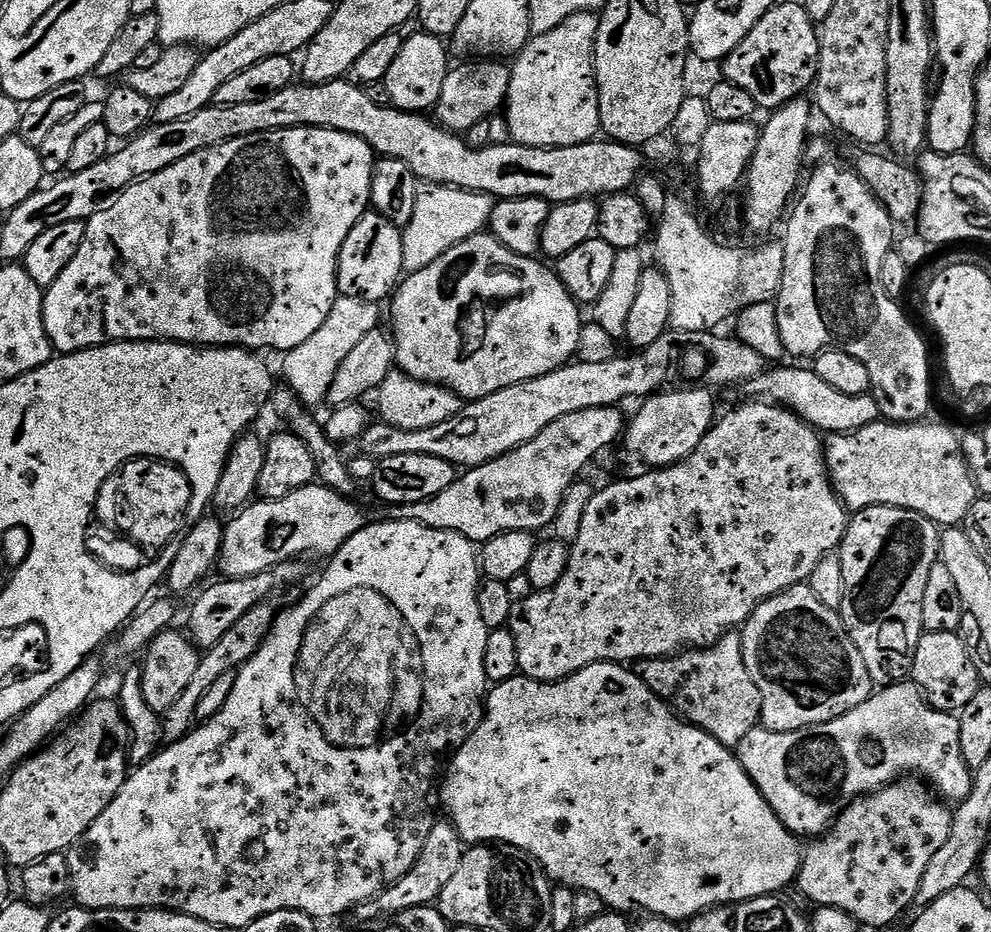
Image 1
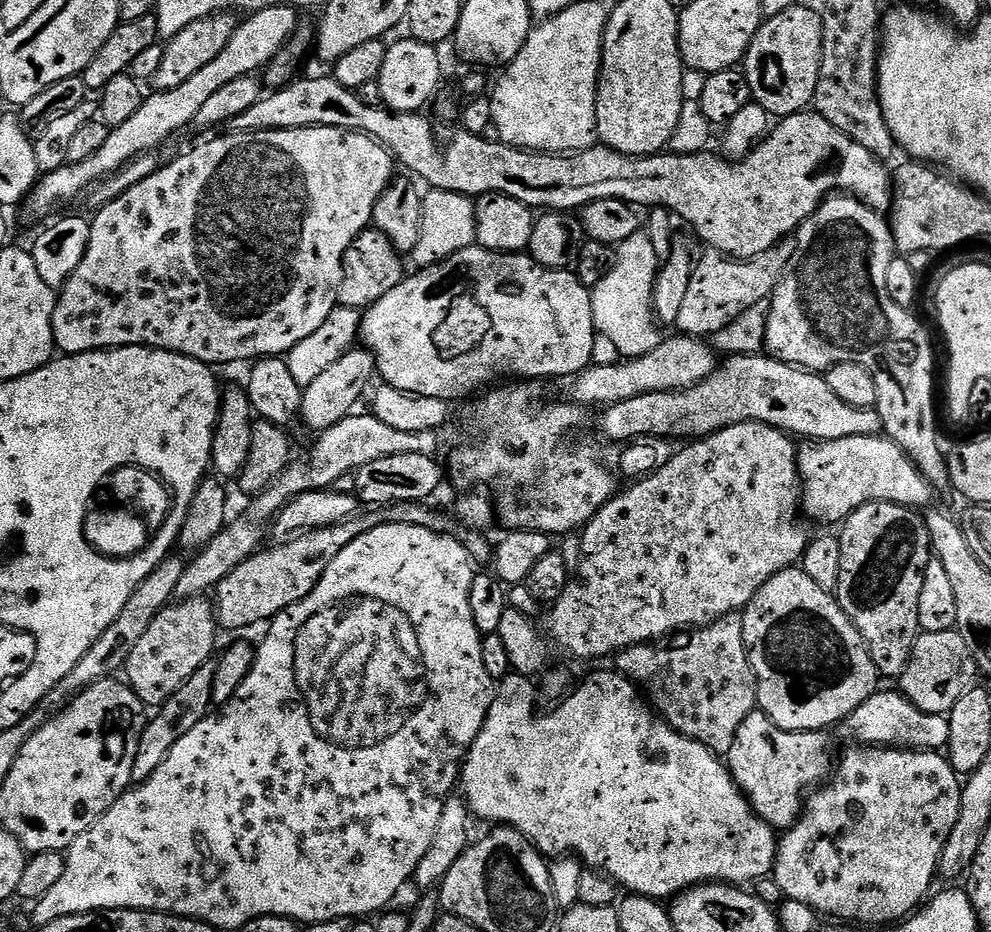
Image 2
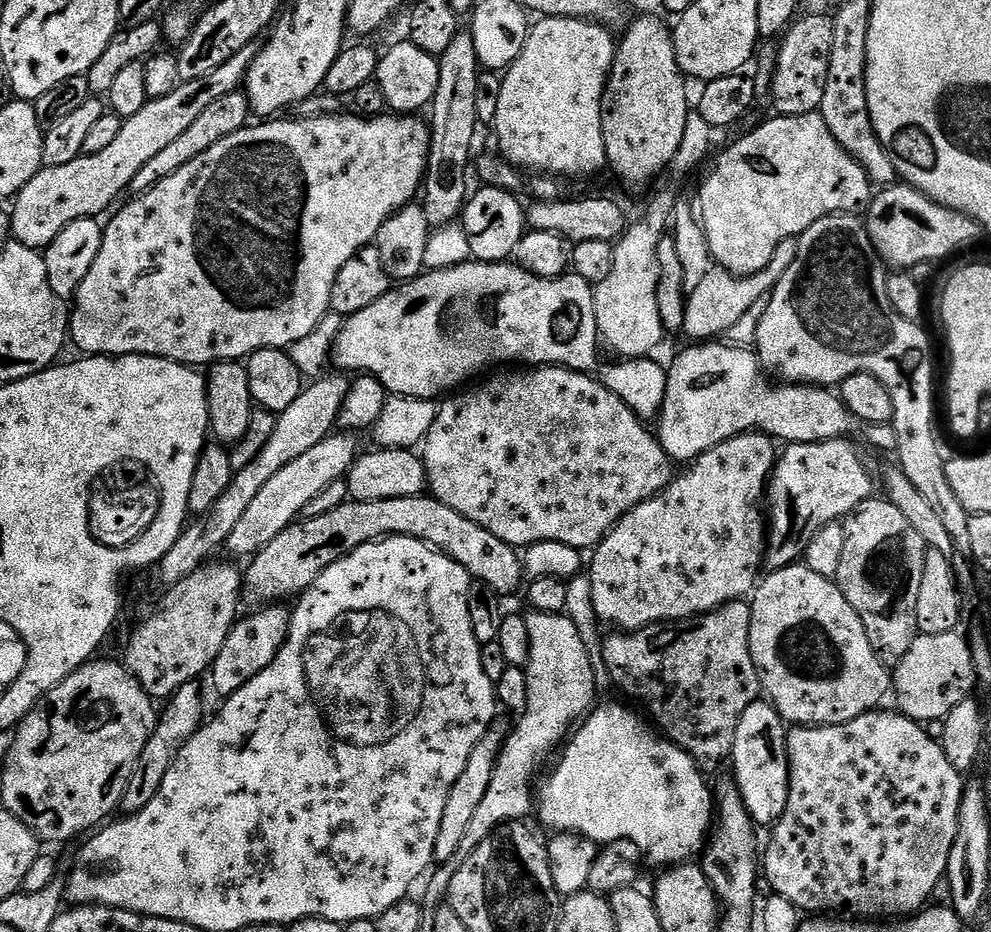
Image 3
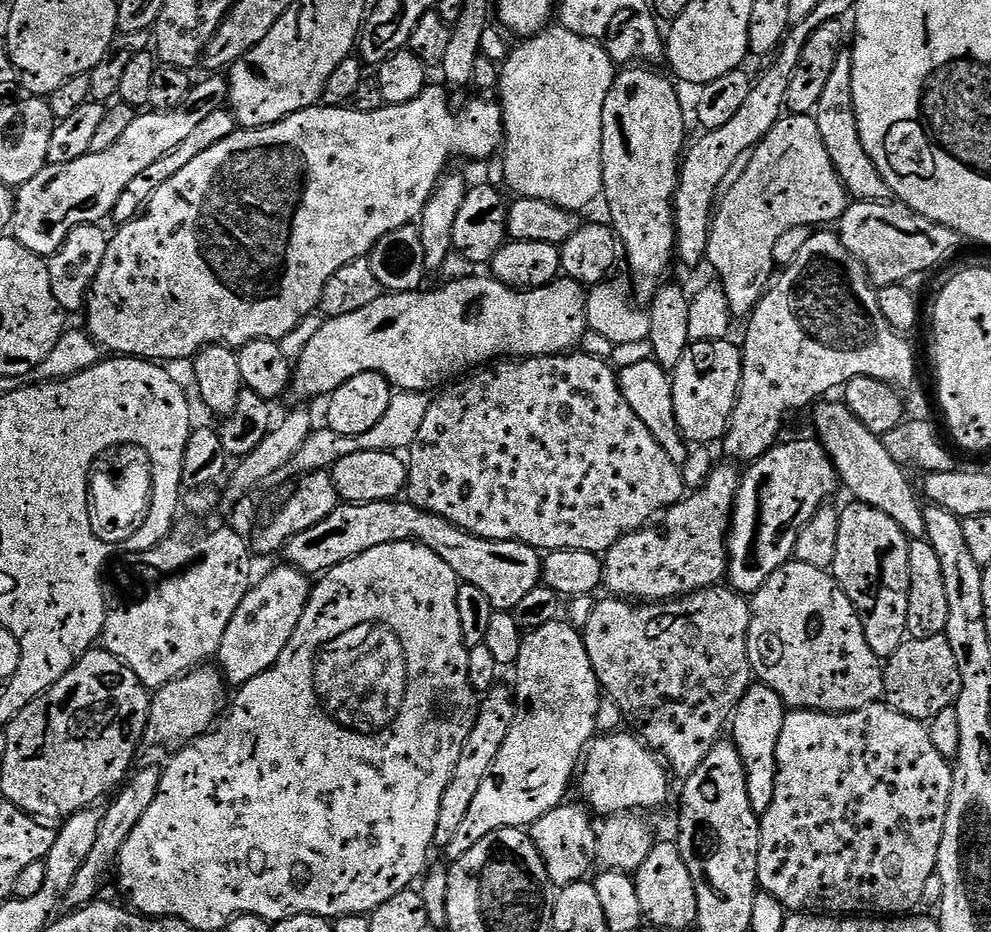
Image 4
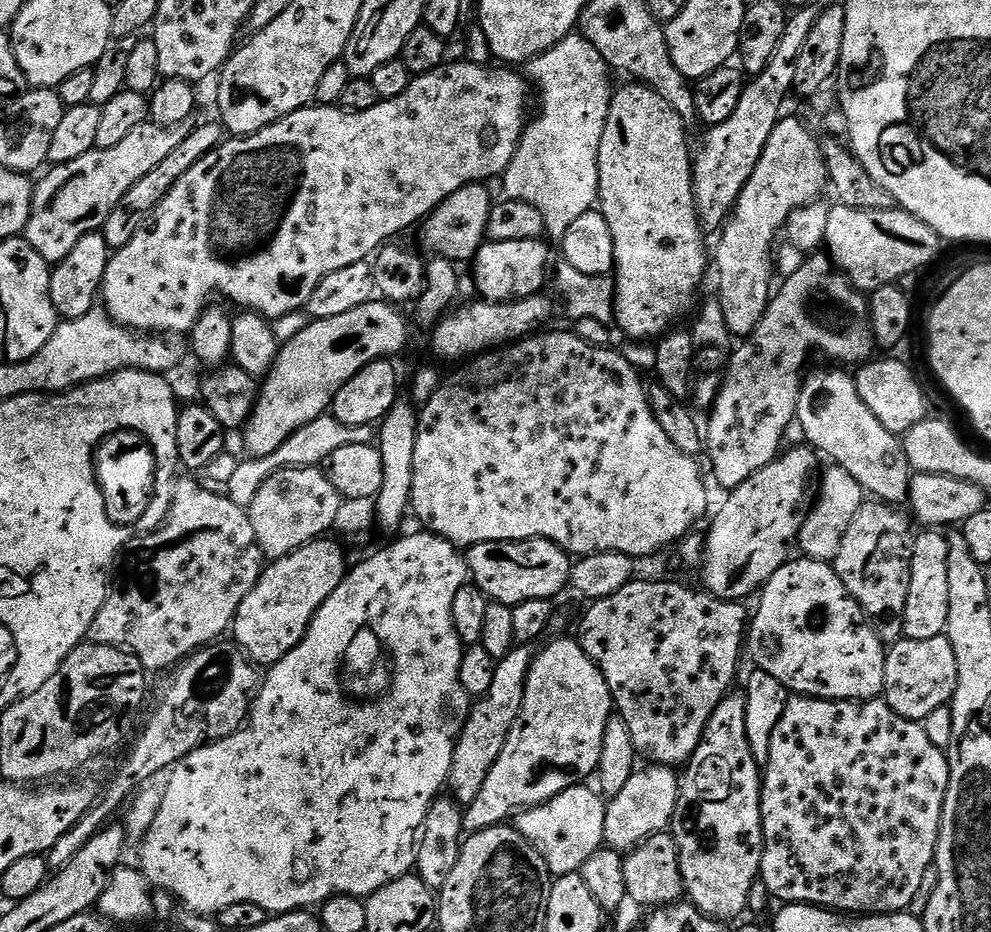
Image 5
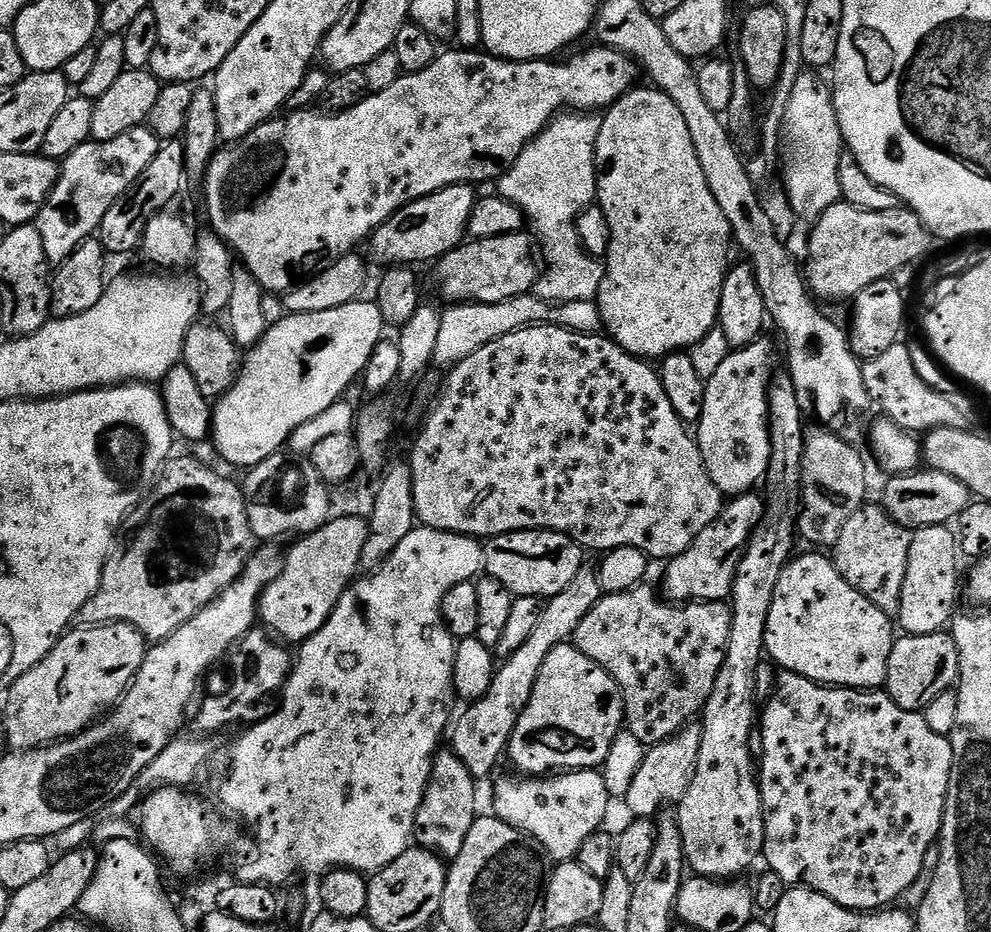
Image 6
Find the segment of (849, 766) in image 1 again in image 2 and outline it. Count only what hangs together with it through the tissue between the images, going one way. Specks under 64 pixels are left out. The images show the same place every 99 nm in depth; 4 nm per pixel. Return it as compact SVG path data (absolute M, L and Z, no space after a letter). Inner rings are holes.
M877 691L862 705L857 712L852 713L853 741L864 746L883 746L885 748L903 748L905 750L944 750L948 747L950 726L947 719L934 714L926 714L918 710L908 701L908 697L899 691ZM759 710L738 728L734 746L730 746L726 757L728 771L752 805L752 811L773 830L791 828L802 815L806 793L819 789L833 775L832 740L828 736L831 735L827 731L787 732Z

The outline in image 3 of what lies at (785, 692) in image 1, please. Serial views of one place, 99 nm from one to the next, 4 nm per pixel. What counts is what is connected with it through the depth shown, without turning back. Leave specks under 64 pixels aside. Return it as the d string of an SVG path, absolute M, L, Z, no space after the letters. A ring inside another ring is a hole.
M793 562L777 572L768 572L765 577L759 581L750 600L752 621L748 648L760 671L763 695L780 713L781 720L792 726L841 724L879 709L884 695L890 692L890 672L839 583L814 574L803 562Z

